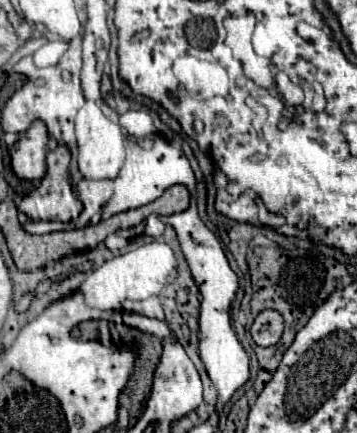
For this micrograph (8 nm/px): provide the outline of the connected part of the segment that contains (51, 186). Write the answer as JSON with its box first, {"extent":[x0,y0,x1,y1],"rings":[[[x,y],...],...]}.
{"extent":[19,146,83,222],"rings":[[[57,146],[53,152],[47,154],[47,172],[41,180],[41,186],[35,188],[31,194],[27,194],[23,198],[23,202],[19,204],[19,210],[23,214],[27,214],[27,218],[31,220],[61,220],[61,222],[71,222],[76,219],[83,209],[83,205],[79,200],[77,193],[71,182],[69,182],[69,160],[71,154],[67,150],[67,146]]]}

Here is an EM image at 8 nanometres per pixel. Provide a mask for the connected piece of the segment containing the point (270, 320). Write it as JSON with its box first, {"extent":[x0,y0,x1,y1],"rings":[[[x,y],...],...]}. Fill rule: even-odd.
{"extent":[251,310,283,346],"rings":[[[263,310],[251,326],[251,336],[257,346],[275,346],[283,334],[283,316],[277,310]]]}

